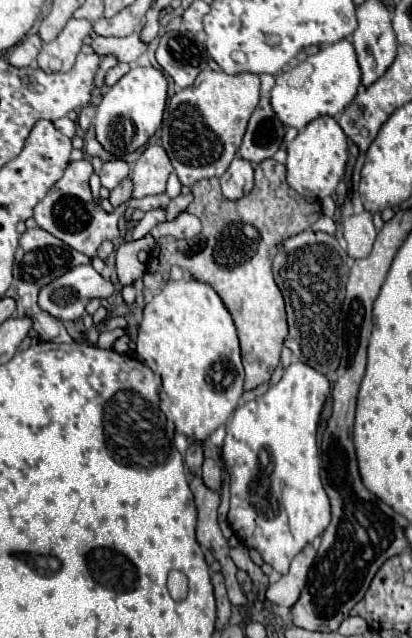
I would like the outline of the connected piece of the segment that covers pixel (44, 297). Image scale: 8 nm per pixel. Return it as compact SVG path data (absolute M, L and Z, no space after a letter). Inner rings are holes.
M91 264L77 266L39 290L39 308L59 320L79 320L93 298L109 298L113 284Z

